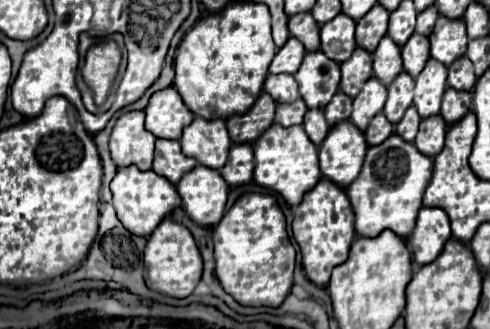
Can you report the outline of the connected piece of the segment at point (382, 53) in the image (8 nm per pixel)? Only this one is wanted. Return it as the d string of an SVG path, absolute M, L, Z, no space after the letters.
M385 35L373 53L373 73L383 85L389 85L401 71L401 47Z

